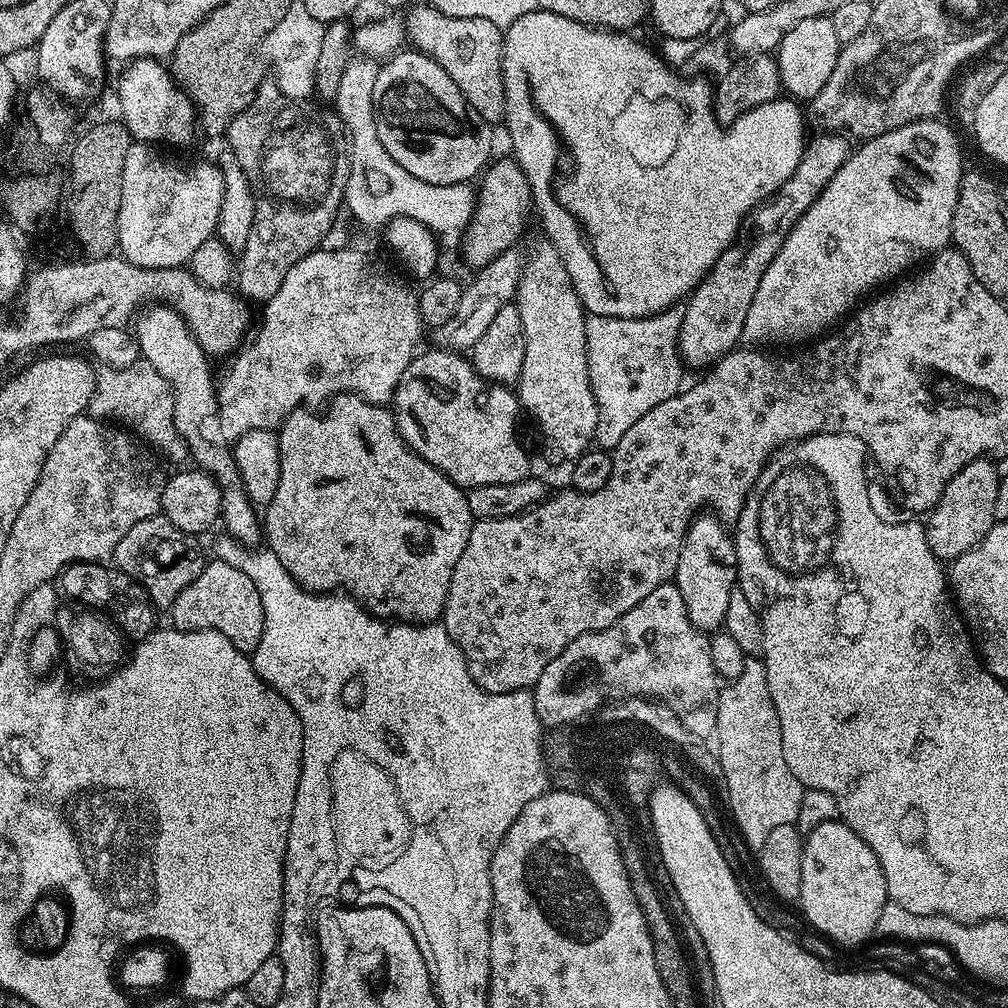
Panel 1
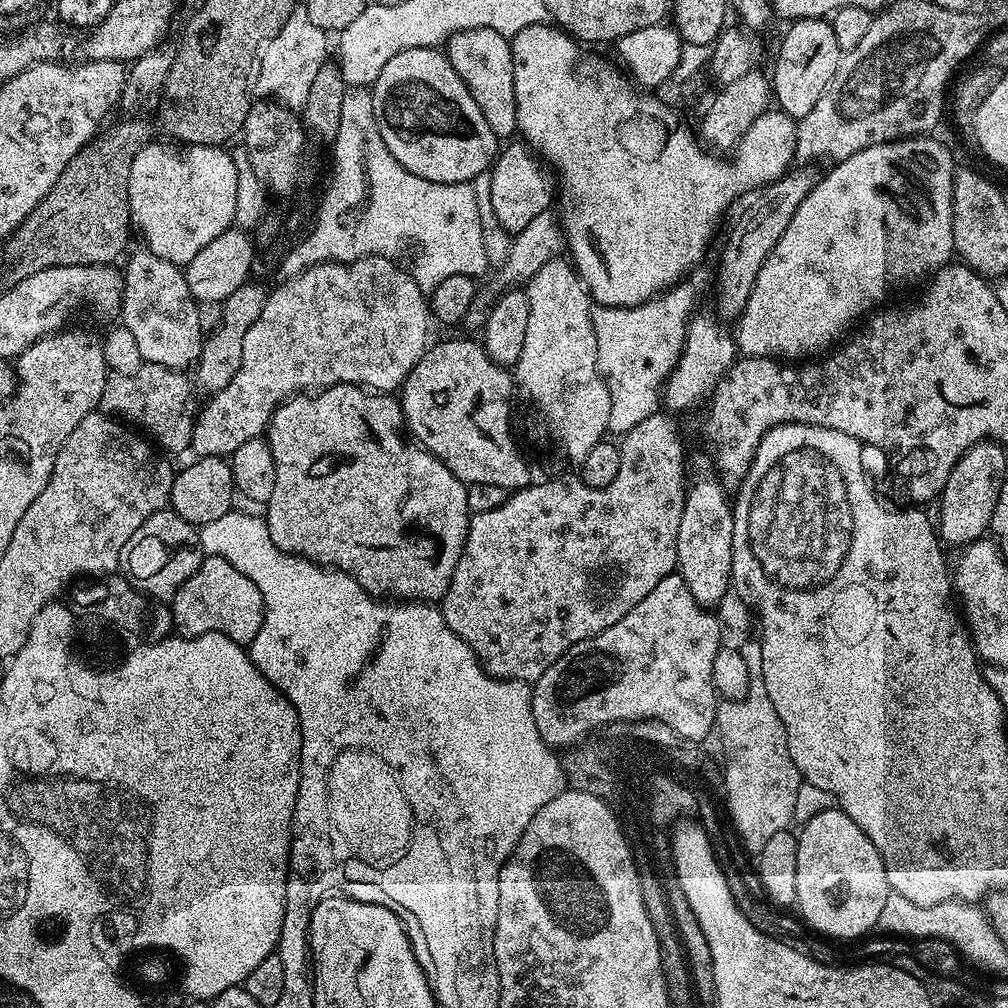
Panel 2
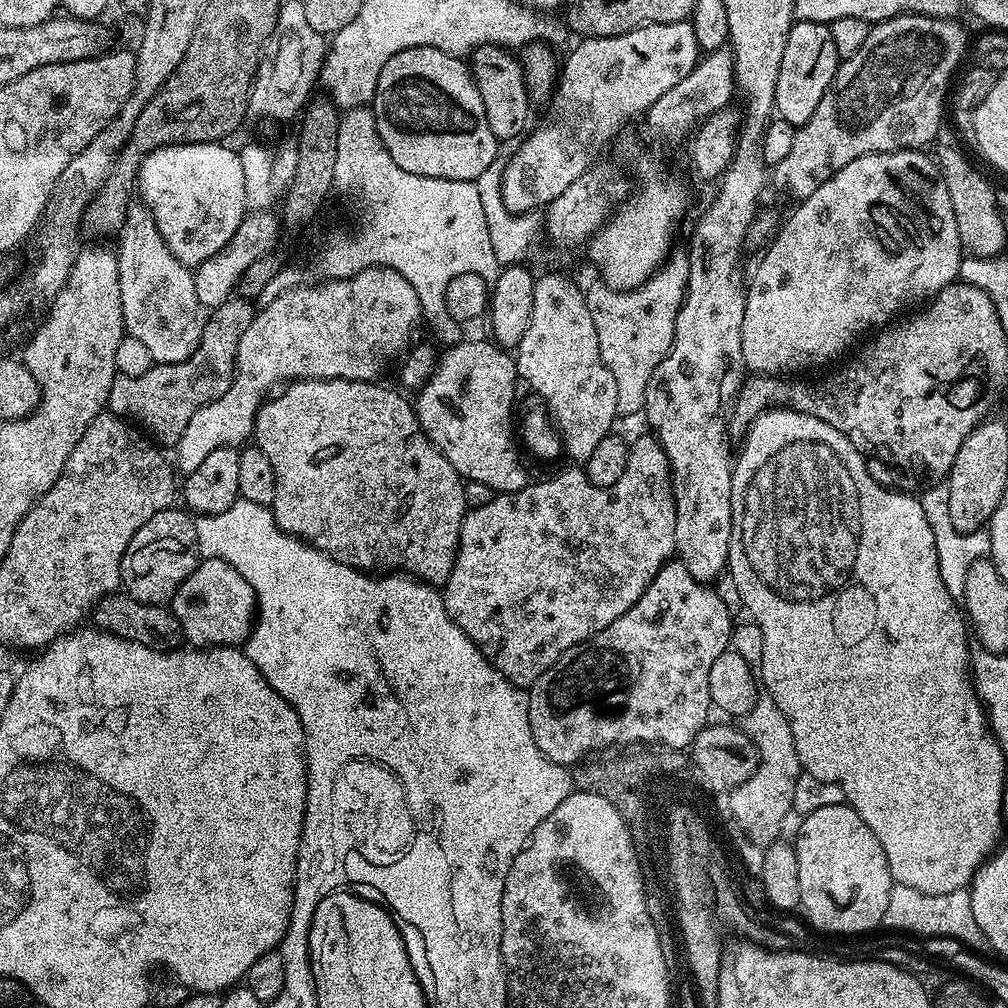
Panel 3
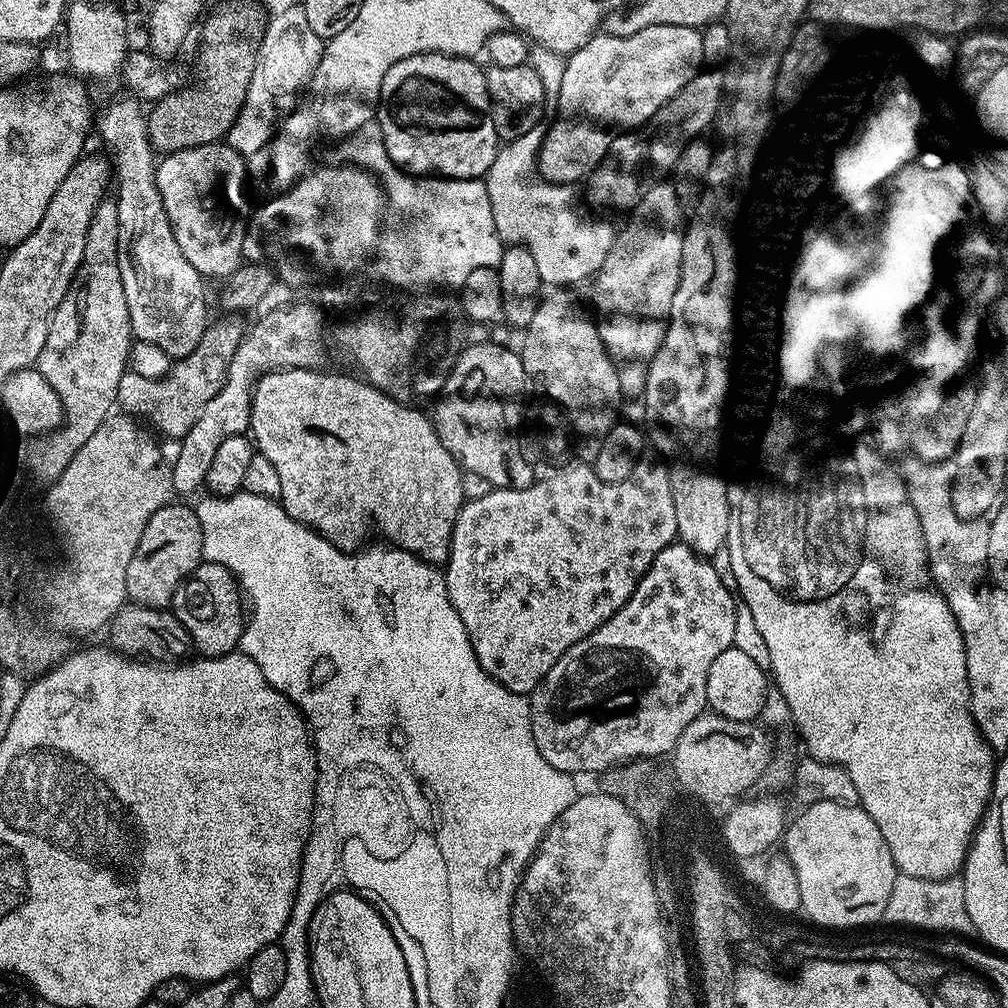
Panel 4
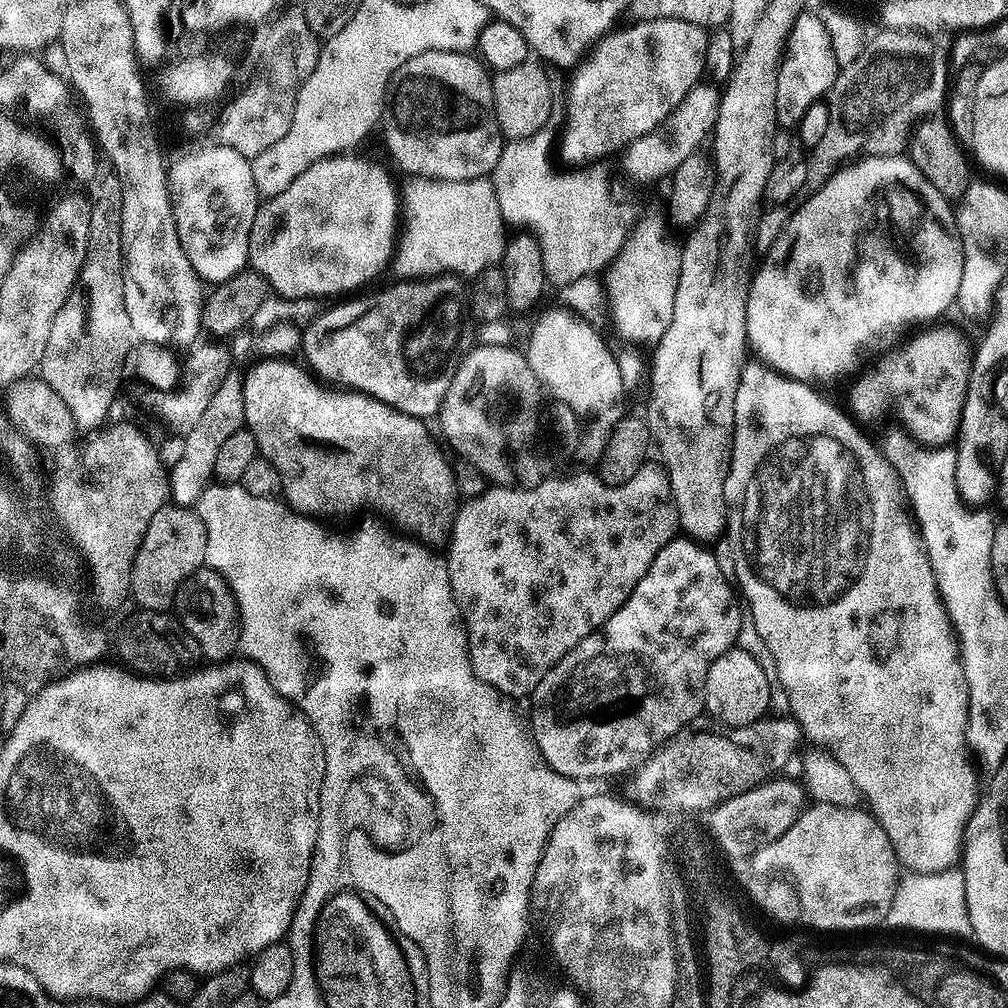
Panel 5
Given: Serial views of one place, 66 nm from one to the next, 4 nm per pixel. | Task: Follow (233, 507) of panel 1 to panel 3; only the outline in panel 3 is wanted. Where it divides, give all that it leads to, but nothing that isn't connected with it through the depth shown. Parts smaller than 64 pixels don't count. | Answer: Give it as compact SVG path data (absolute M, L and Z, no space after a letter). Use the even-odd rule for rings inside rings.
M142 202L128 205L126 222L122 222L116 242L125 333L145 344L157 364L190 358L200 341L202 327L202 306L194 290L193 269L174 258L162 234L158 234L150 210Z

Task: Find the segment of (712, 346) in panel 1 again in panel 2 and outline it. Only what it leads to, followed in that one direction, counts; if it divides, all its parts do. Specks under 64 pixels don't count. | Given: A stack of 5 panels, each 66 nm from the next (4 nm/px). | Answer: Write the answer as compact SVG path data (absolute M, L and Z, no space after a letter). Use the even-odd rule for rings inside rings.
M796 166L785 172L774 183L759 189L755 193L756 201L737 218L736 225L720 252L720 265L716 268L716 300L720 303L719 315L725 321L735 321L744 311L750 298L750 290L754 290L758 270L762 270L762 262L766 262L770 250L778 246L778 238L786 234L786 226L790 226L794 210L802 206L802 198L806 198L806 194L810 194L810 190L816 185L818 172L814 168Z

